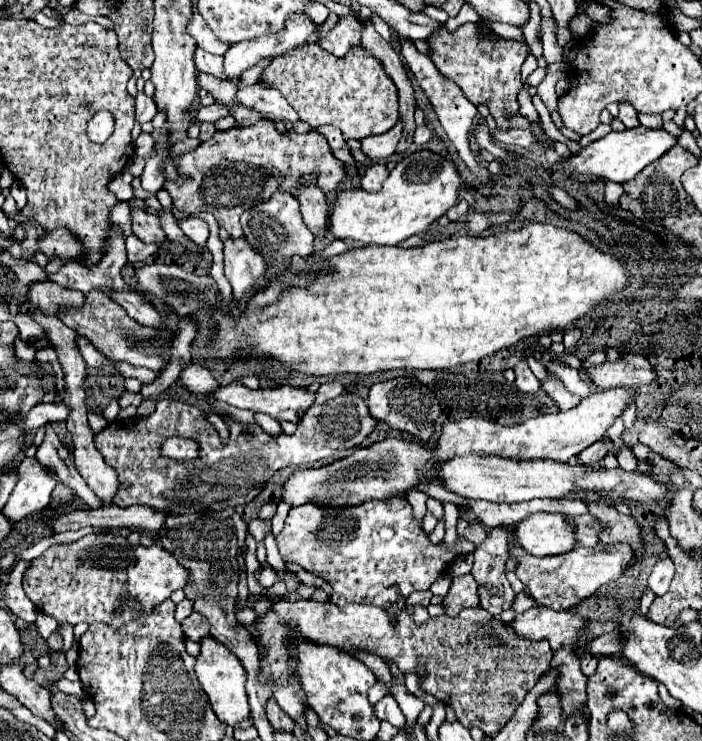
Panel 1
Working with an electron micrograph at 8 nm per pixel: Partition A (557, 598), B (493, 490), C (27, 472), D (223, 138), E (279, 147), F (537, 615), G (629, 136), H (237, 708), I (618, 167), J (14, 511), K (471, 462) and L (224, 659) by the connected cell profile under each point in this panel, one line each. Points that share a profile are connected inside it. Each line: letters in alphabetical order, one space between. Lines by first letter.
A
B K
C J
D E
F
G I
H L

